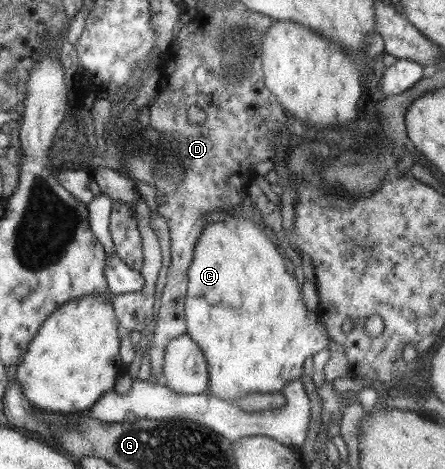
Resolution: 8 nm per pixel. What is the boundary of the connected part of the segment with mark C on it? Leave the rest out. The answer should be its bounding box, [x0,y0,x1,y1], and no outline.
[183,211,329,404]

